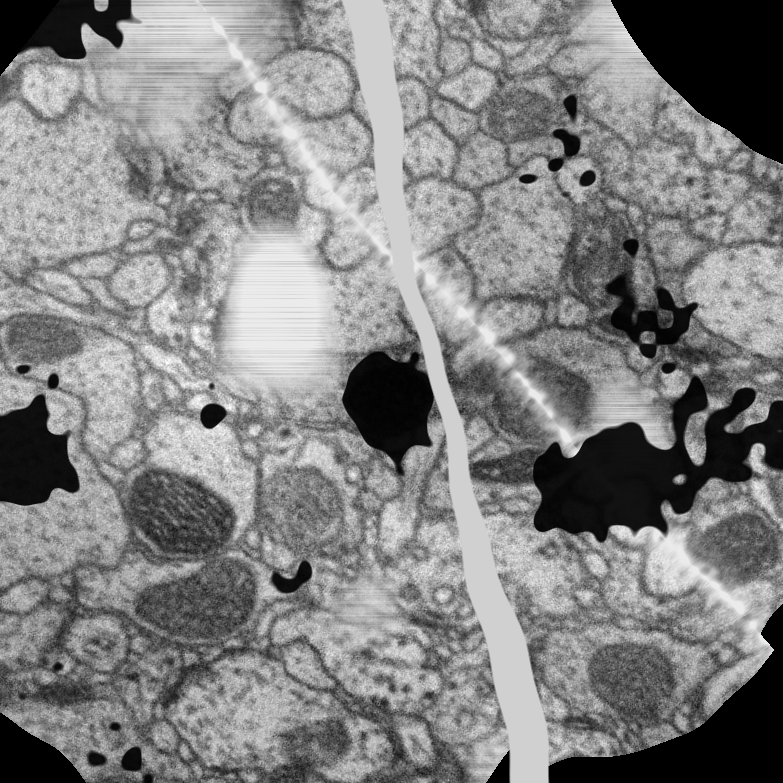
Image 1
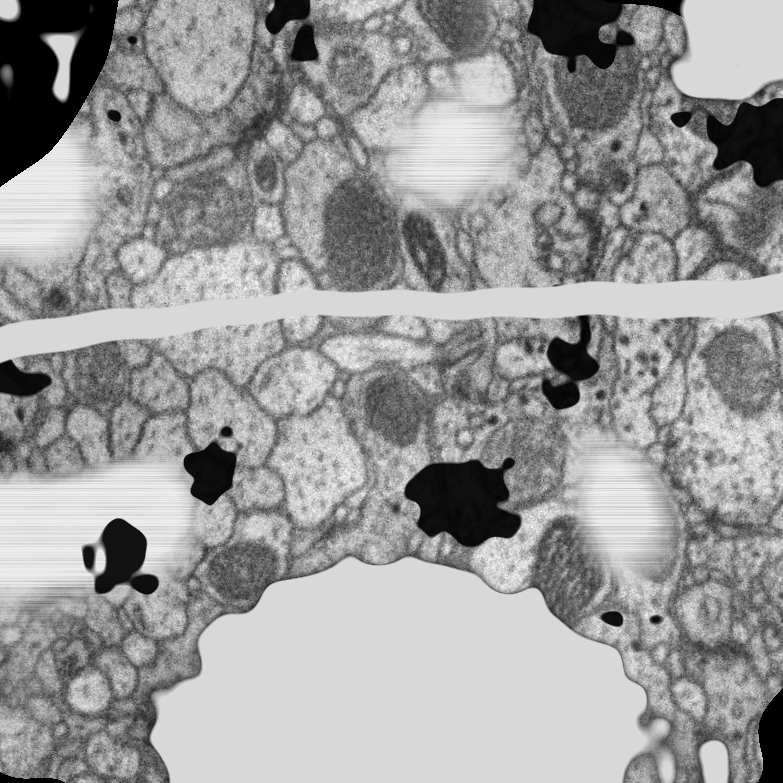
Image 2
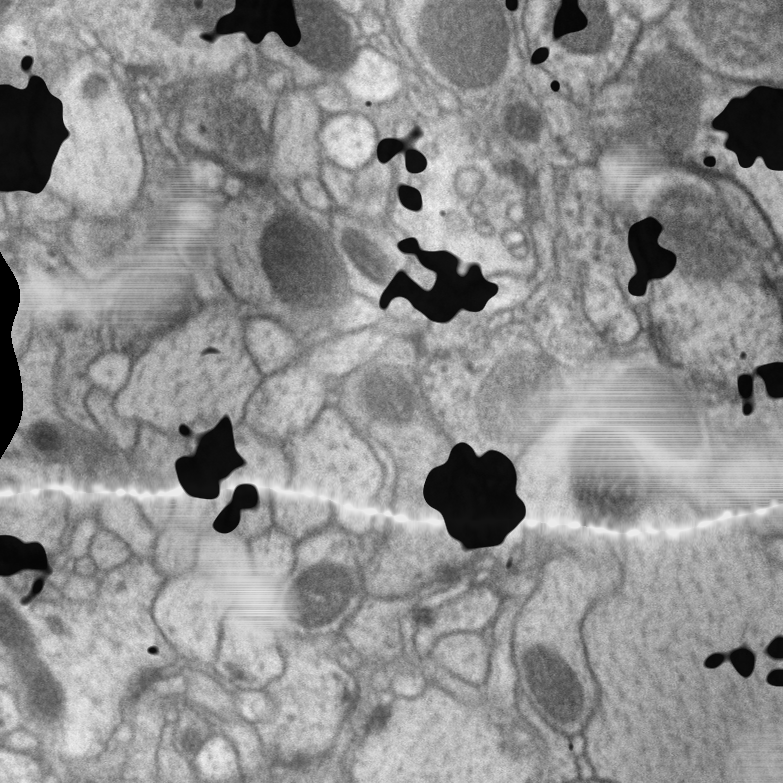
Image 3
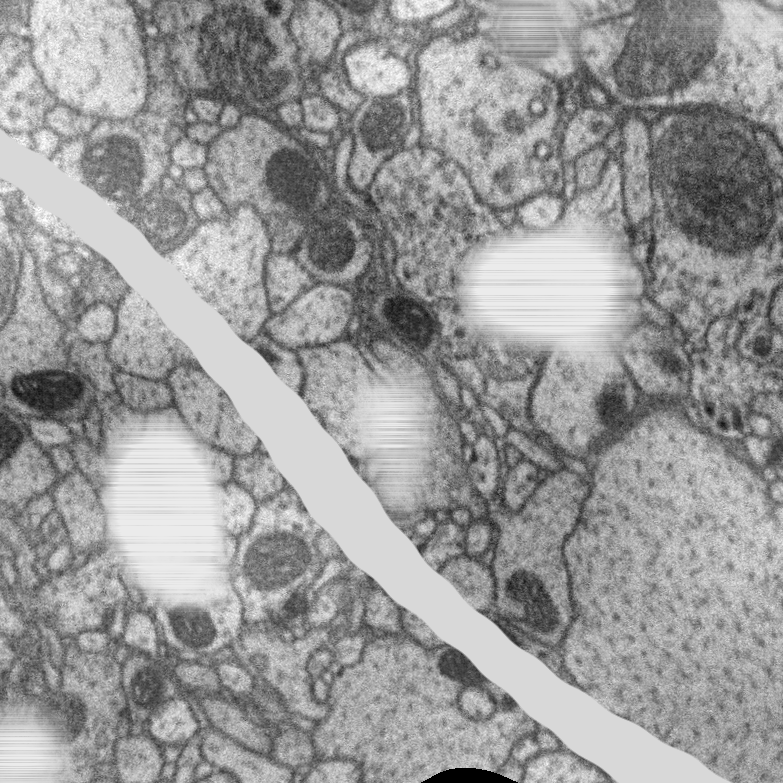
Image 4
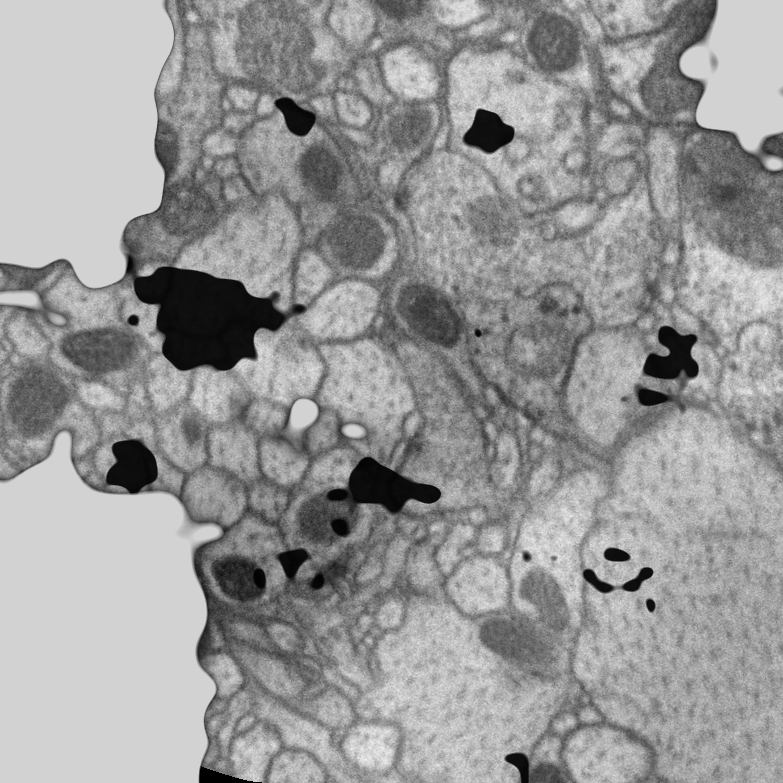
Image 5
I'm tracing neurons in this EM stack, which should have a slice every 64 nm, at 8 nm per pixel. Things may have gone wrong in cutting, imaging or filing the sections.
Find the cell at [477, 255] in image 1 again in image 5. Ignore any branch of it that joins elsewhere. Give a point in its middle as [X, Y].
[245, 266]

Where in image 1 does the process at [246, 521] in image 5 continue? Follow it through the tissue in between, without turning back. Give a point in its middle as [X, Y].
[261, 115]

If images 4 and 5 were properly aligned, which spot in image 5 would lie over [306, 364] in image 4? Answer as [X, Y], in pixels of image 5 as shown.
[327, 362]

